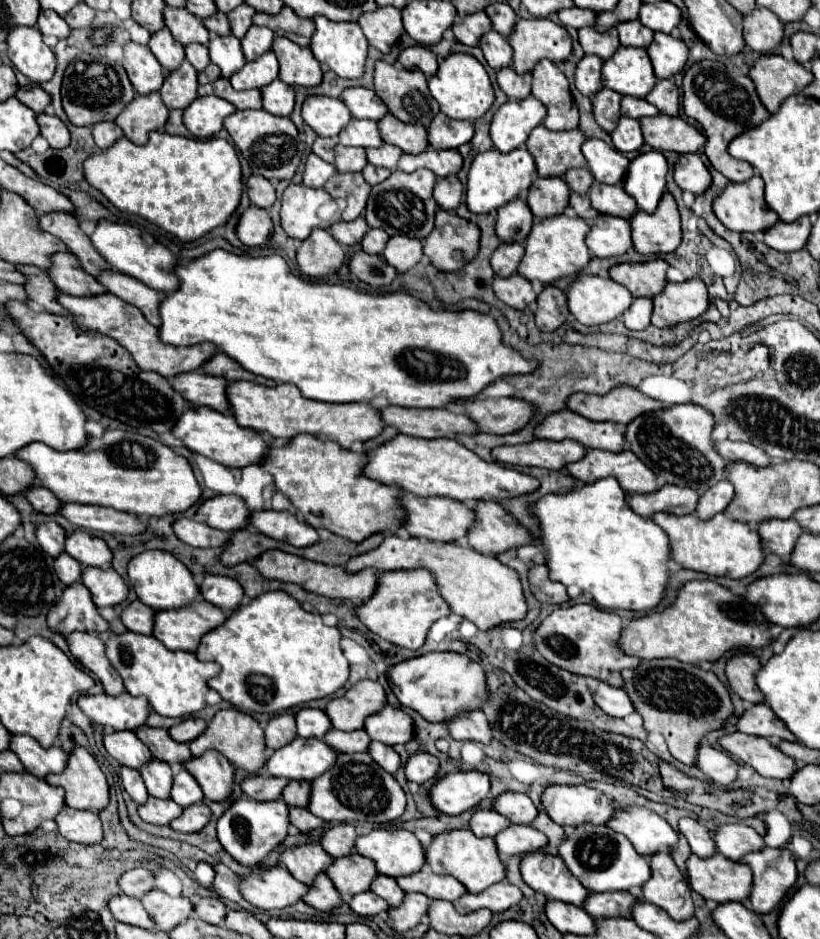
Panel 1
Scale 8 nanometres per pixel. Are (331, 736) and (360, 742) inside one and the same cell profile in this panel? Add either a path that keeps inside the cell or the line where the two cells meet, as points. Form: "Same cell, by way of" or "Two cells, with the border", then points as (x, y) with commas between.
Same cell, by way of (346, 742)

